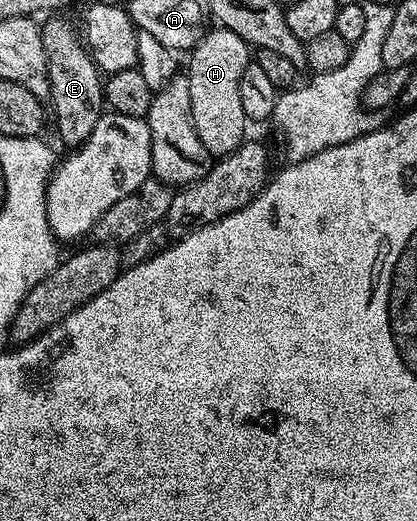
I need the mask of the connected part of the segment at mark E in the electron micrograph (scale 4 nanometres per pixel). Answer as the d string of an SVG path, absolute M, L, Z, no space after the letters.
M50 19L41 24L40 41L48 61L48 107L52 112L52 127L67 143L67 148L77 149L88 141L96 121L104 113L104 79L92 61L79 30L66 19Z

